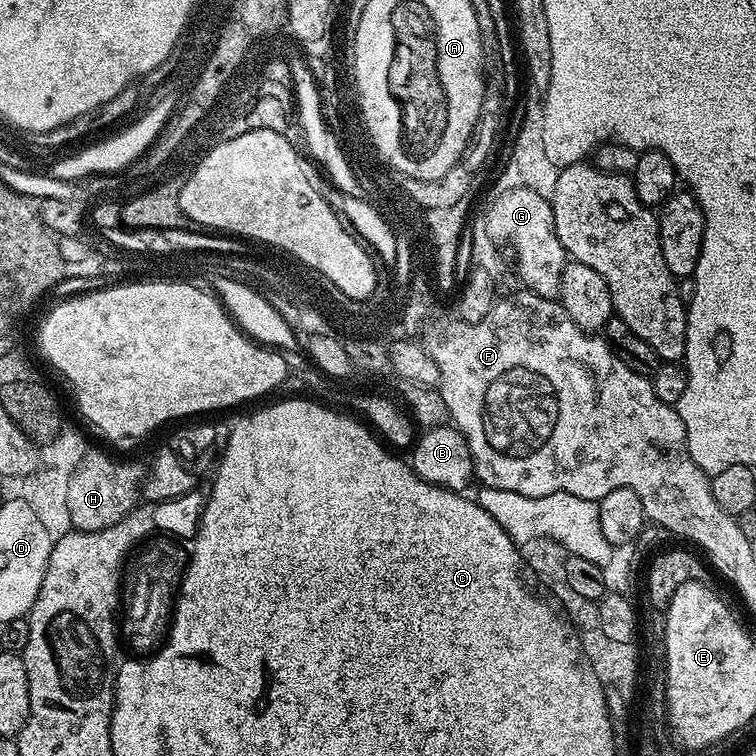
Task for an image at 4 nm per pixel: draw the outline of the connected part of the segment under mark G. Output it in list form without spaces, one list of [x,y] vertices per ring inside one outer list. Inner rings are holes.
[[[535,188],[512,189],[499,193],[488,208],[487,231],[492,240],[509,244],[516,255],[516,272],[525,289],[547,300],[561,295],[566,253],[554,230],[552,201],[543,191]]]

